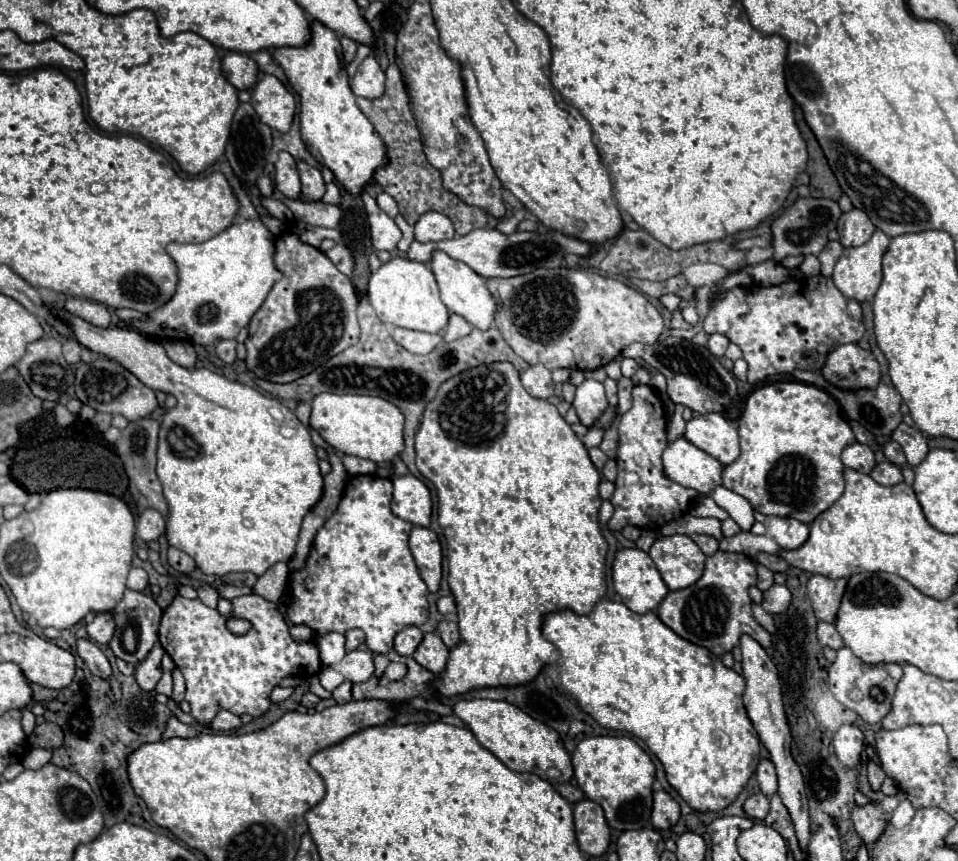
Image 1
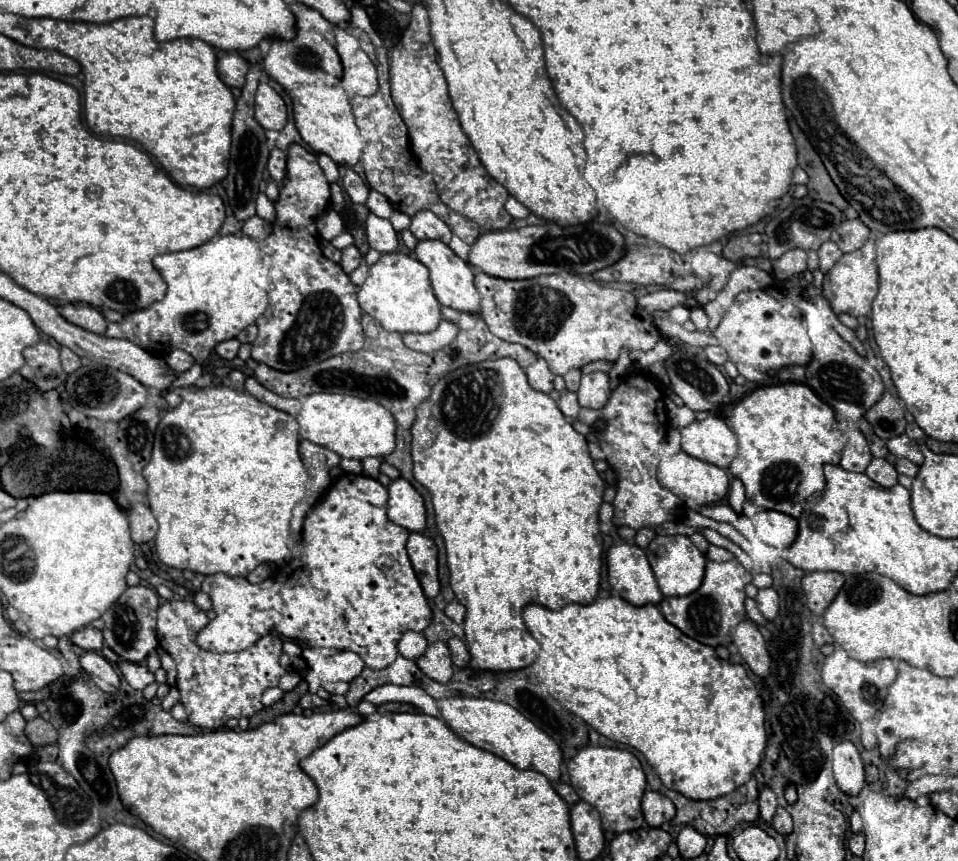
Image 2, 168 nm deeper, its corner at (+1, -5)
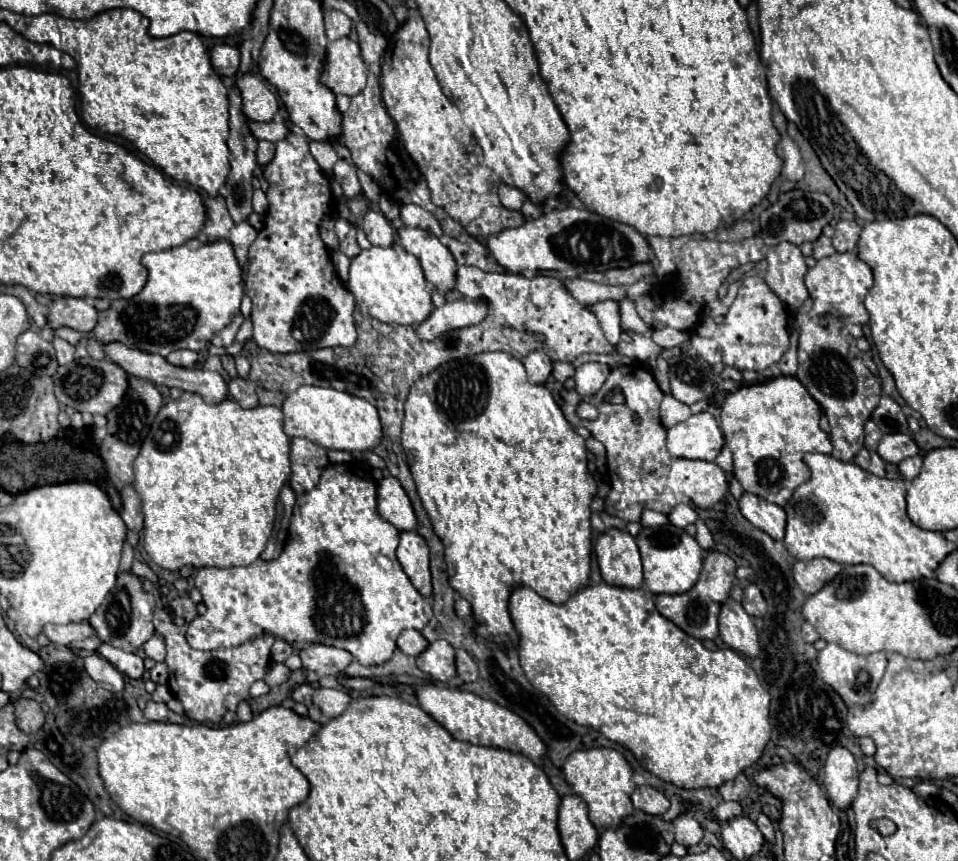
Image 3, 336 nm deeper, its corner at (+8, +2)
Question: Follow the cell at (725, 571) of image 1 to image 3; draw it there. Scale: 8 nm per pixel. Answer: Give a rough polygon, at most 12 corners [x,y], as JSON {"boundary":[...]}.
{"boundary":[[710,551],[698,583],[656,609],[696,639],[718,637],[738,585],[734,559]]}

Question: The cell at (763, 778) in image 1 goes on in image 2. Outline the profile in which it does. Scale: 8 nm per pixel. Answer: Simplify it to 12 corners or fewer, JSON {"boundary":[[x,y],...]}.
{"boundary":[[769,786],[761,790],[759,804],[761,818],[771,822],[777,806],[777,794]]}

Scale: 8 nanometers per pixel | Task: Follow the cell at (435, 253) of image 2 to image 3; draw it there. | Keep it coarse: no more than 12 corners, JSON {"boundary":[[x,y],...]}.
{"boundary":[[402,227],[400,245],[418,257],[440,293],[456,285],[448,247],[424,229]]}

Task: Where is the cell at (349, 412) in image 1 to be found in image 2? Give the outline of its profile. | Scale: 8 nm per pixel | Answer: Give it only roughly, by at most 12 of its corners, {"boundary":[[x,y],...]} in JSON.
{"boundary":[[317,392],[303,440],[343,458],[387,458],[397,422],[375,400]]}

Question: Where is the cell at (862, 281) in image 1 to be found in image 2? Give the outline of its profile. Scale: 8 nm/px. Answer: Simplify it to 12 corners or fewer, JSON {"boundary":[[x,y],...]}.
{"boundary":[[875,236],[825,276],[833,310],[867,316],[877,296]]}

